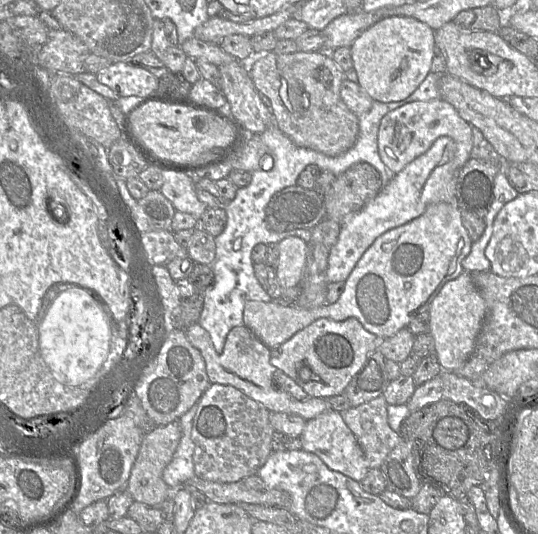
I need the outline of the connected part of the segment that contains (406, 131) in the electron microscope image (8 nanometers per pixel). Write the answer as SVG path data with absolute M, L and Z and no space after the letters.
M442 99L407 103L388 112L382 118L378 129L378 152L382 162L395 175L425 153L441 136L448 136L454 140L454 168L460 170L471 157L471 125L459 116L451 104Z

